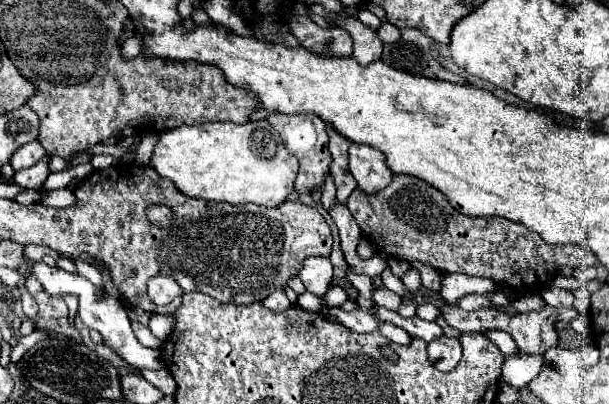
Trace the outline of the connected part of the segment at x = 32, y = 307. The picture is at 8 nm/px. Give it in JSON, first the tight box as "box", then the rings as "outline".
{"box":[19,278,38,319],"outline":[[[25,278],[19,282],[19,290],[22,292],[22,306],[23,306],[23,311],[26,315],[27,318],[29,319],[34,319],[37,311],[38,311],[38,306],[36,305],[33,297],[27,292],[25,289]]]}

